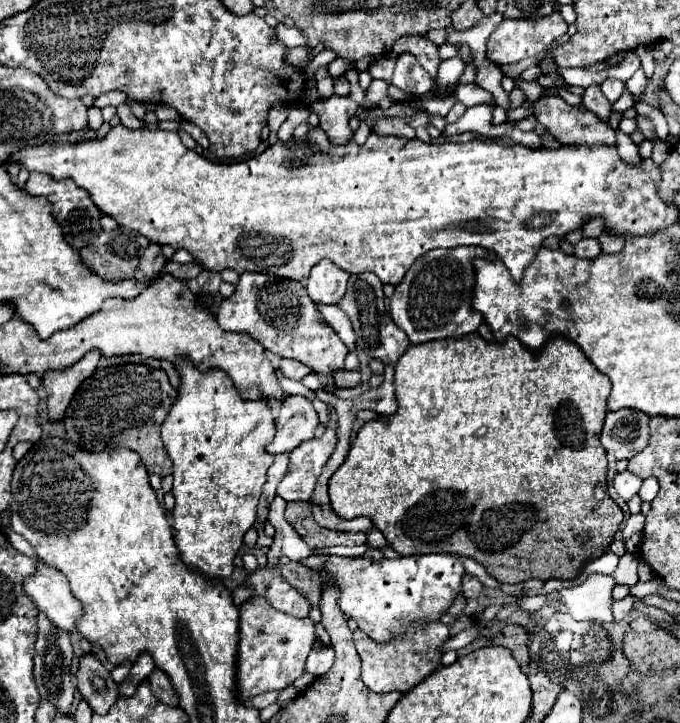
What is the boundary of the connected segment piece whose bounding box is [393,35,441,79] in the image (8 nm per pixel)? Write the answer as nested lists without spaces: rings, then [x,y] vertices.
[[[417,35],[417,37],[401,37],[395,41],[393,51],[399,53],[413,53],[417,57],[417,61],[423,65],[423,69],[435,79],[437,77],[437,65],[441,63],[439,55],[437,55],[437,45],[433,45],[431,41],[427,41],[425,37]]]

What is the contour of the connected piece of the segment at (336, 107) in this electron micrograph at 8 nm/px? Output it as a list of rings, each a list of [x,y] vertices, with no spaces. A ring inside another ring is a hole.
[[[331,95],[329,99],[315,101],[313,111],[319,115],[319,125],[325,129],[331,143],[347,143],[353,137],[353,131],[349,129],[349,117],[355,115],[357,103],[351,97]]]

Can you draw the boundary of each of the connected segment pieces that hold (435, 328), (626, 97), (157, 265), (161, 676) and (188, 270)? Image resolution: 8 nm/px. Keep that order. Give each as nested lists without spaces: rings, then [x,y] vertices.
[[[455,247],[455,249],[431,249],[421,255],[407,271],[407,279],[395,287],[391,297],[391,319],[407,333],[411,343],[425,343],[445,337],[461,337],[475,333],[483,321],[473,309],[473,289],[475,289],[475,259],[495,261],[497,255],[483,247]]]
[[[624,89],[621,97],[613,103],[613,109],[615,109],[615,111],[626,111],[633,106],[635,106],[635,101],[627,89]]]
[[[151,243],[151,245],[145,249],[143,257],[139,259],[139,265],[137,265],[137,269],[135,269],[133,279],[135,279],[137,283],[139,283],[139,281],[149,281],[149,279],[153,279],[153,277],[163,269],[163,265],[165,265],[165,257],[161,255],[161,247],[159,247],[157,243]]]
[[[155,669],[155,671],[149,675],[147,681],[149,681],[149,685],[151,685],[153,695],[159,697],[161,703],[165,703],[165,705],[175,705],[175,707],[179,705],[179,695],[177,695],[177,691],[173,691],[173,685],[171,685],[171,681],[169,681],[169,677],[167,677],[165,671]]]
[[[169,261],[167,265],[165,265],[165,271],[167,273],[171,273],[173,277],[177,277],[177,279],[191,279],[191,277],[197,277],[201,271],[203,271],[203,267],[199,267],[199,263],[195,263],[195,261],[191,261],[191,263],[185,263],[185,265],[181,265],[181,263],[175,263],[175,261]]]

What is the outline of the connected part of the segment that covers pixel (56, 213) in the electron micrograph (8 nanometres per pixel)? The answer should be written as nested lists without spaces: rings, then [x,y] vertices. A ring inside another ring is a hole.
[[[33,171],[25,183],[25,191],[33,197],[45,197],[51,203],[51,215],[55,217],[55,221],[61,225],[65,241],[73,247],[73,249],[81,249],[93,243],[93,239],[97,237],[97,233],[101,231],[99,225],[99,217],[101,211],[95,207],[95,203],[91,201],[91,197],[87,195],[87,191],[83,191],[81,187],[77,187],[71,179],[67,181],[55,181],[51,179],[51,175],[47,173],[37,173]]]

